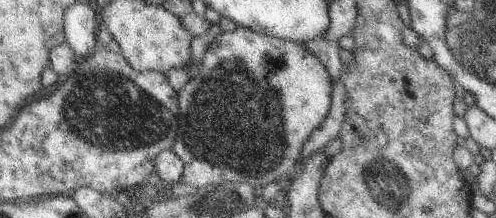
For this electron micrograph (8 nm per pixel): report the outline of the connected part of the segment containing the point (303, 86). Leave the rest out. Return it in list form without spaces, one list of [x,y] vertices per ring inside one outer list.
[[[237,27],[233,32],[217,35],[203,54],[201,66],[197,75],[185,84],[178,92],[179,134],[172,151],[183,161],[184,174],[181,182],[189,183],[195,188],[207,185],[219,185],[224,182],[249,183],[253,188],[263,189],[269,183],[279,181],[288,170],[297,164],[305,143],[313,131],[325,120],[330,109],[330,96],[332,93],[332,78],[327,73],[326,66],[303,43],[286,41],[269,35],[256,33],[254,30]]]

